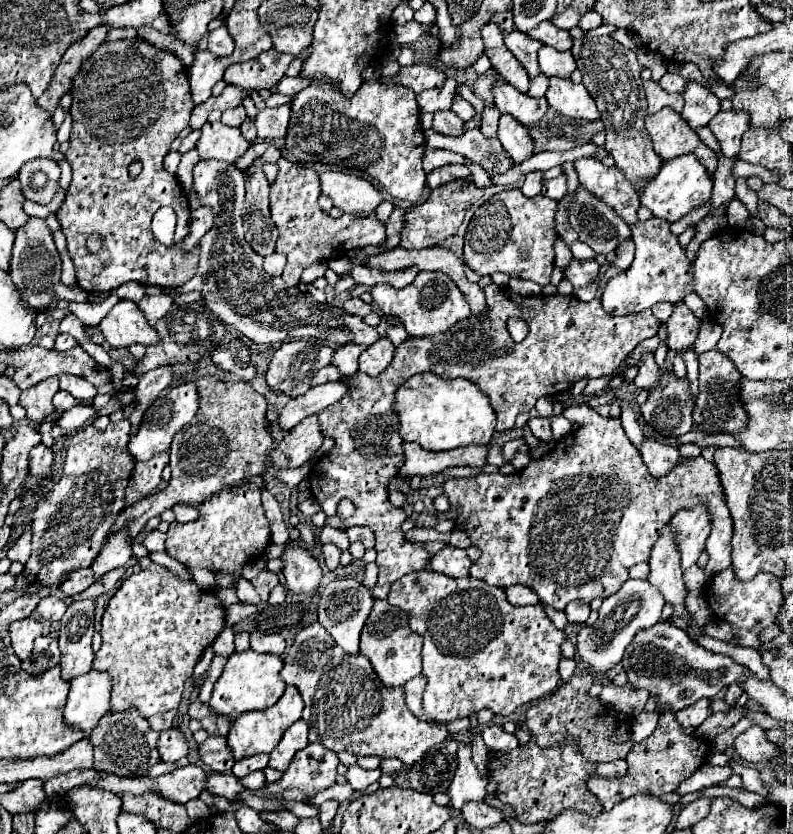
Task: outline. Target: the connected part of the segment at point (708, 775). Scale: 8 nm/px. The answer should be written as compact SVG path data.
M706 764L702 766L700 770L696 770L696 774L690 778L690 780L684 780L682 786L676 790L678 794L688 794L688 792L696 792L700 788L708 788L708 786L714 786L726 778L732 776L732 770L730 766L712 766L712 764Z

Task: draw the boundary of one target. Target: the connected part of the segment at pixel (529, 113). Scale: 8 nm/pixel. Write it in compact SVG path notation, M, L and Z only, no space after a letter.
M500 76L500 82L496 82L492 92L494 92L494 104L498 106L498 110L512 114L524 126L538 122L538 118L542 118L544 112L548 110L546 98L530 98L528 94L522 94L516 88L512 88L502 76Z

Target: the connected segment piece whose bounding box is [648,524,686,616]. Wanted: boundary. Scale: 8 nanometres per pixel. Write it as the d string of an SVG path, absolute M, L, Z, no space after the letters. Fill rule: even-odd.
M670 524L664 526L664 530L660 532L660 540L654 542L648 564L650 564L649 582L664 594L666 602L674 606L674 616L686 616L684 608L686 586L682 582L676 530Z

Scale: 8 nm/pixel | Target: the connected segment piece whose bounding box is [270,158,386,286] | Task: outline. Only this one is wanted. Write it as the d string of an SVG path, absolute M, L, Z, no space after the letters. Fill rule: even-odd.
M286 158L278 160L278 178L272 184L270 192L270 210L272 220L280 230L276 252L286 254L288 262L284 268L284 282L288 286L296 286L300 280L300 274L316 260L332 260L338 256L348 254L354 248L360 246L382 246L386 242L386 228L380 224L376 214L368 218L344 214L340 218L332 218L330 214L322 212L318 206L320 198L320 176L312 168L294 164Z

